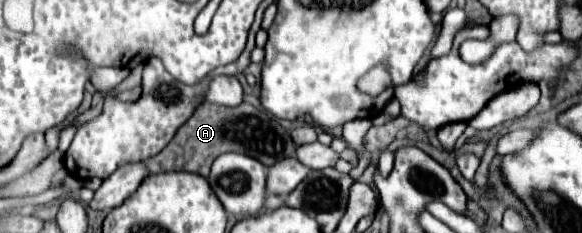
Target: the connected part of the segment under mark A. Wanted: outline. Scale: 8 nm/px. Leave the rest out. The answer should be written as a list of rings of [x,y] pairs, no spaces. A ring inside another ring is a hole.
[[[247,102],[237,108],[217,108],[217,104],[201,104],[193,116],[177,130],[175,138],[167,144],[165,150],[145,160],[151,172],[195,172],[203,178],[209,176],[211,162],[223,152],[241,152],[261,160],[265,166],[273,166],[275,162],[295,156],[297,146],[293,144],[289,132],[275,120],[267,116],[259,116],[259,110]]]

